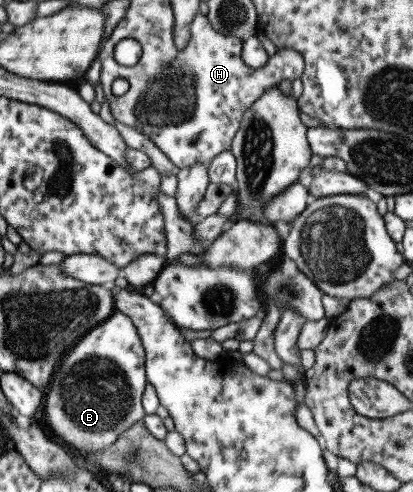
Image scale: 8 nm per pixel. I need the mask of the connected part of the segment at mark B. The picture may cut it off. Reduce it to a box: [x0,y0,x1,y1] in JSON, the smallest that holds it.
[45,309,147,453]

